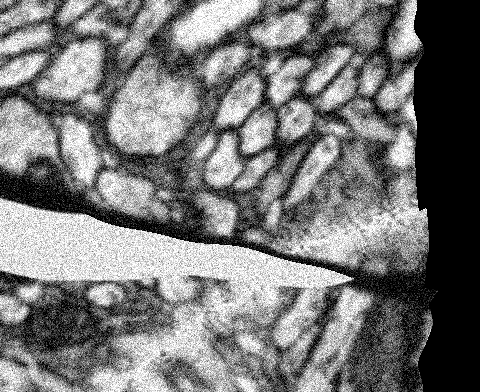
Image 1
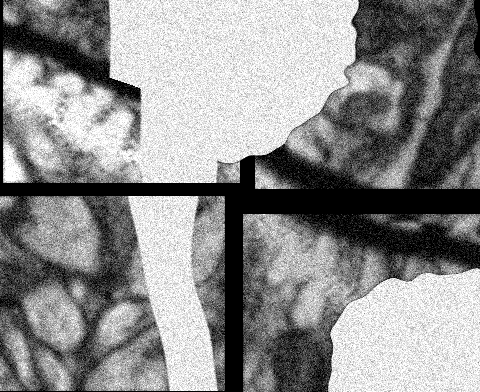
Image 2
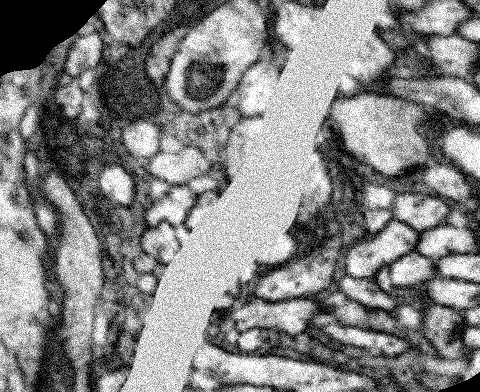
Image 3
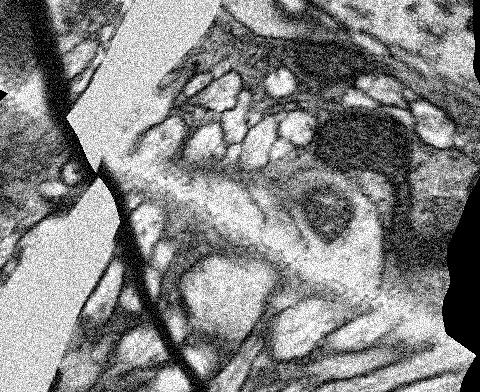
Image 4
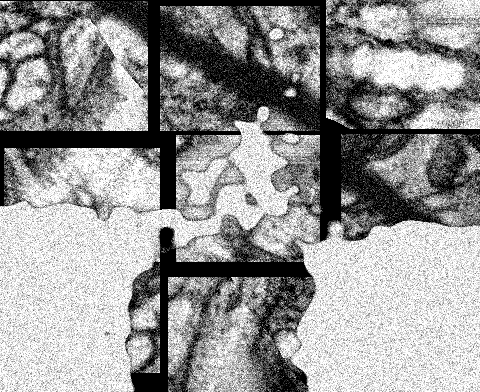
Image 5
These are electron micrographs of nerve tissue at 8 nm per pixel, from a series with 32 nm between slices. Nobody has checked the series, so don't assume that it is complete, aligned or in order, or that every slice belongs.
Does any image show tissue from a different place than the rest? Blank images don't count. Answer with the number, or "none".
none

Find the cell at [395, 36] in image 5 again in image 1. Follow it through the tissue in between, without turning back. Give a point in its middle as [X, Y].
[286, 30]

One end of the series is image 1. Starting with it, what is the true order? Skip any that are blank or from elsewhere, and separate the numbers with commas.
1, 4, 3, 2, 5

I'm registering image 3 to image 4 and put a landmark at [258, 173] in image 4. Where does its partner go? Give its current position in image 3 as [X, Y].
[201, 150]

